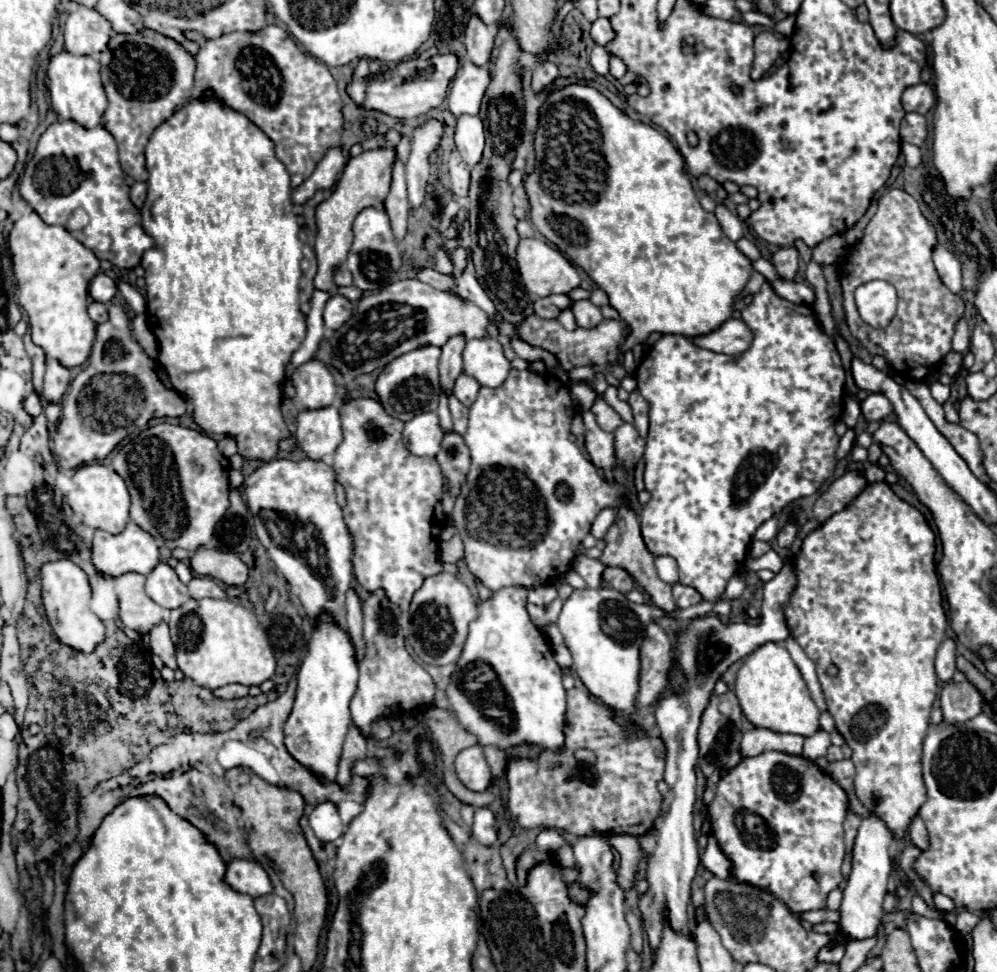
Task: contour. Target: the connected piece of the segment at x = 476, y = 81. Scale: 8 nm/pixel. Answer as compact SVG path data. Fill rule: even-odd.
M464 62L456 80L448 90L448 106L454 116L470 114L476 116L480 112L480 104L484 92L488 88L490 74L486 66L474 66L472 62Z

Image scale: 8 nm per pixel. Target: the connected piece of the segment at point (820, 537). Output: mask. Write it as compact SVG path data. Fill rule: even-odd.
M872 482L842 512L836 512L804 538L800 554L792 560L796 588L784 604L790 634L816 664L828 712L854 752L856 794L898 838L904 836L908 820L918 814L926 796L920 764L922 742L938 692L934 658L948 626L934 552L936 536L922 512L898 498L886 482ZM828 664L838 666L836 678L826 674Z

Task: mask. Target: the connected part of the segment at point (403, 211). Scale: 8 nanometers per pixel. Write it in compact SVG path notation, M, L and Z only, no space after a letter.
M396 160L394 170L392 170L392 188L386 198L386 212L390 216L390 226L394 232L394 240L402 242L406 234L406 222L408 222L408 192L406 192L406 180L404 180L404 164Z

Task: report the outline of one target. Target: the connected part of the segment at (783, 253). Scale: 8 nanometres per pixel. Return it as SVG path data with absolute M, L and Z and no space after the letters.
M786 246L772 256L772 264L780 280L794 280L798 272L798 248Z

